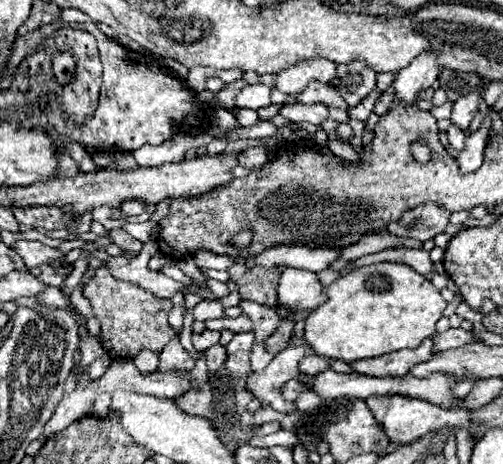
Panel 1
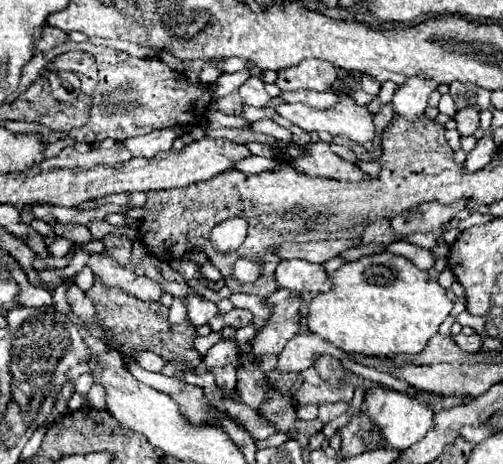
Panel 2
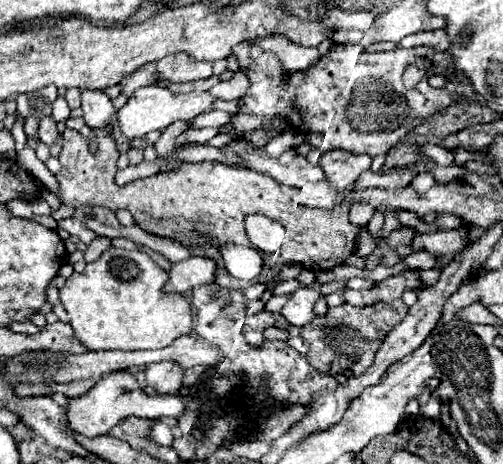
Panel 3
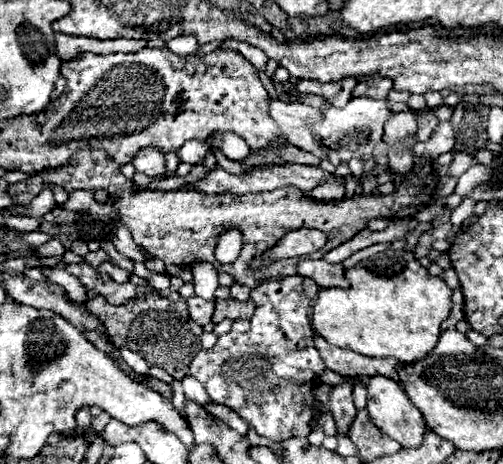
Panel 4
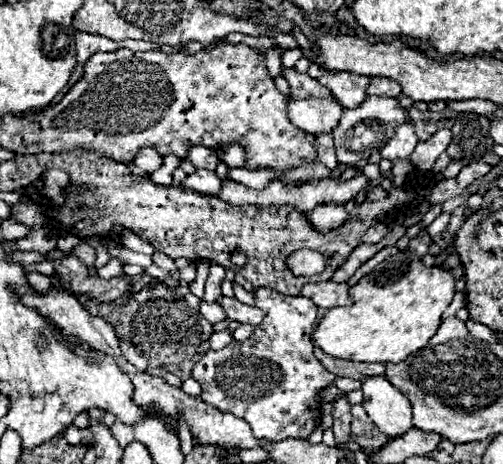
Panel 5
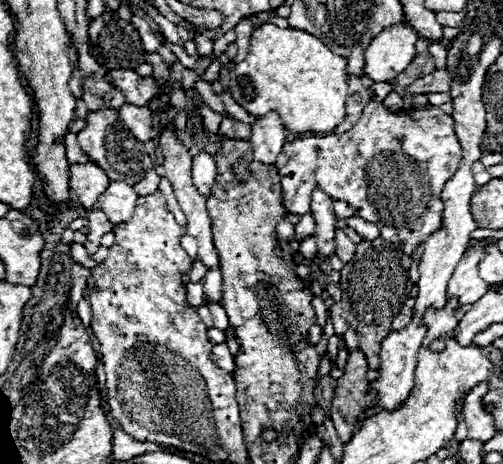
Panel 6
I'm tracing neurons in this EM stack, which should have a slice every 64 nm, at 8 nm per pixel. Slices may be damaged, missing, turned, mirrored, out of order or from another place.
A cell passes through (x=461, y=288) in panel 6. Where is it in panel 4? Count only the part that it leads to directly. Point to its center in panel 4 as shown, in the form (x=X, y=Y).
(x=168, y=451)

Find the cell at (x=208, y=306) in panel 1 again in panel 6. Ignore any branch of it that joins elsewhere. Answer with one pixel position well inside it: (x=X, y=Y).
(x=345, y=248)

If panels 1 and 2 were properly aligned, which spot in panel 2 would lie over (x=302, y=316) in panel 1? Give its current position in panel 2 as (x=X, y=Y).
(x=300, y=305)

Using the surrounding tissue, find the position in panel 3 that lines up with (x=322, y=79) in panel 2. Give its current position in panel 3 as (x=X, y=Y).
(x=175, y=69)

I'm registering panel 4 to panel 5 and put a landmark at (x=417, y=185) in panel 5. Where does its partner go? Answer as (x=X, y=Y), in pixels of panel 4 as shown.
(x=416, y=188)

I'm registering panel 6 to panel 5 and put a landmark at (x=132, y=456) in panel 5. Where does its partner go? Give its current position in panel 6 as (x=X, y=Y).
(x=496, y=279)

